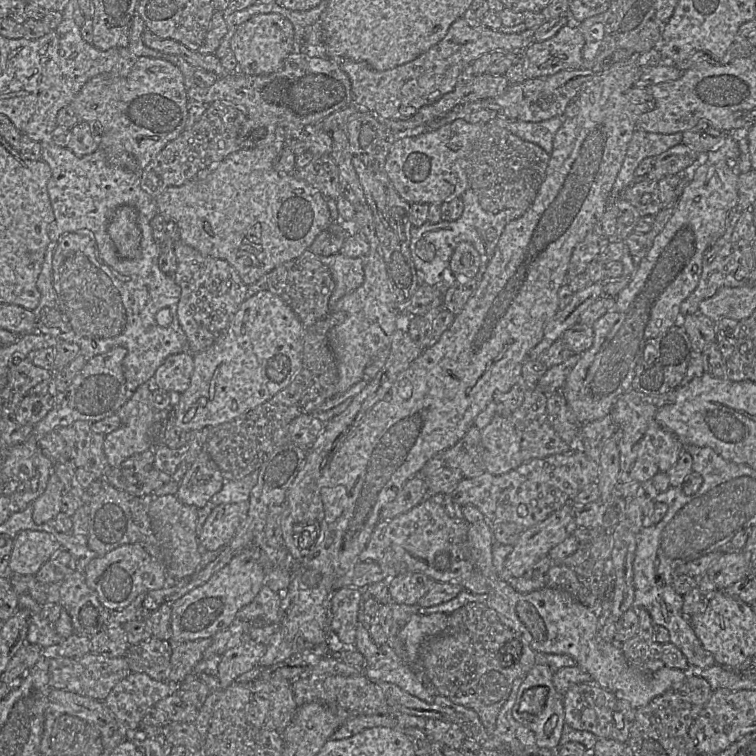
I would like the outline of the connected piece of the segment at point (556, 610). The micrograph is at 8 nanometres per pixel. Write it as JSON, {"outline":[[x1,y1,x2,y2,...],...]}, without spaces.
{"outline":[[484,519,469,525,468,547,472,560,490,587,486,605,496,611,505,626,526,639,536,653,571,656,579,667,592,676,595,684,612,692,617,699,628,701,636,709,684,683,690,672,669,667,644,672,631,666,619,644,600,639,596,609,583,605,570,593,547,586,530,593,515,590,498,575,492,561,492,545,490,522]]}

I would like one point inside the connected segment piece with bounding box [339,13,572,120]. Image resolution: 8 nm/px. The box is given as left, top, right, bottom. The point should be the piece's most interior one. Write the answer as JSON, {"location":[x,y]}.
{"location":[398,93]}

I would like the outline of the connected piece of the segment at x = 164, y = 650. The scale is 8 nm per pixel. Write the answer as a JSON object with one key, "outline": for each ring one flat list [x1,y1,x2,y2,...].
{"outline":[[152,637,129,645,124,657,131,672,144,673,156,681,167,682,173,646,170,641]]}

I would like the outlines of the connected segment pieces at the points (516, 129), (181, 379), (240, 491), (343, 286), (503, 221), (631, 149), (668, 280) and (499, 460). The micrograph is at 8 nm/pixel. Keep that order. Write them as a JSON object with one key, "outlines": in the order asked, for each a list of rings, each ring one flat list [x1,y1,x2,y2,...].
{"outlines":[[[496,113,494,123,522,140,538,145,551,155,554,137,563,125,563,117,557,116,540,122,524,122,510,120]],[[185,351,168,356,157,368,152,386,177,396,183,393,190,384,194,369,193,354]],[[255,470,241,480,226,481,221,490,212,496,208,503,201,509,198,509,198,518,196,526,197,540,202,527,211,511,221,504,236,504,239,507,239,518,241,527,247,519,249,511,249,498,253,487,258,480,259,470]],[[342,253,330,256,316,256,322,264,329,268,335,282,335,288,328,302,329,309,332,309,342,297,363,284,363,259,350,258]],[[471,188,464,192,462,200,464,210,457,220,442,220,435,224,426,222,420,227,412,227,410,251,418,273,419,284,423,280,428,286,449,288,455,280,449,270,450,259,456,246,463,241,470,242,480,254,481,264,476,278,481,282,506,225,526,212,520,208,509,208,497,213,487,212,481,207,477,195]],[[636,129,612,187,610,201,621,198,623,191,634,182,636,168,645,158,659,156,681,144,682,139,682,133,660,134]],[[728,133,719,147,707,153,703,163,690,170,690,179,676,201,673,214,638,264,631,281,616,296,616,305,593,324,593,344,581,354,561,389,572,412,572,422,581,426,609,414,617,398,633,389,635,369,648,340,658,337,680,322,681,303,697,287,704,254,724,234,728,214,738,203,739,156,738,142]],[[496,415,481,430,481,457,487,472,507,473,523,463,520,438,511,417]]]}

